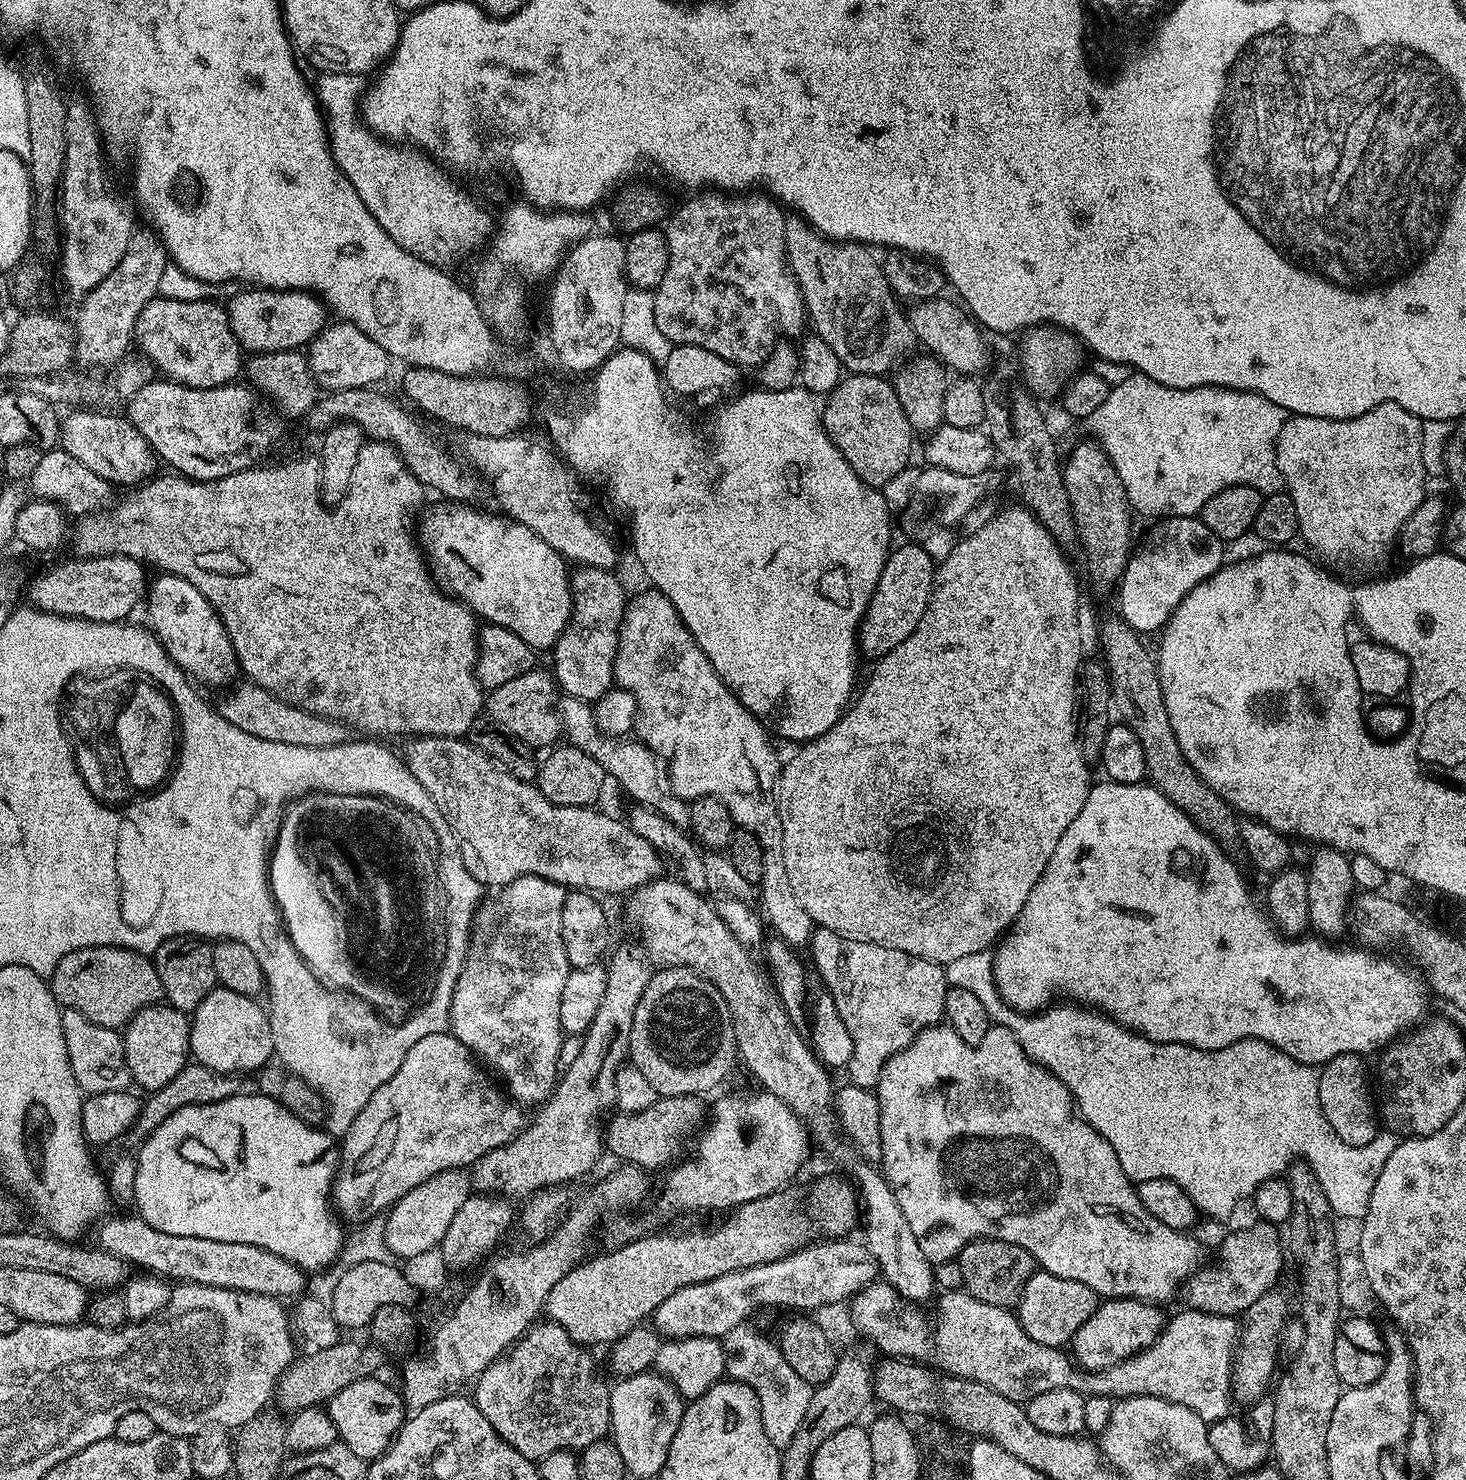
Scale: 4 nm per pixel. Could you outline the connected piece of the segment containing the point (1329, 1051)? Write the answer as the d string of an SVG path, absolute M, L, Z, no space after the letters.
M1151 782L1138 784L1104 784L1093 783L1088 789L1088 797L1074 822L1066 826L1058 846L1054 846L1054 854L1050 854L1050 862L1046 862L1046 870L1030 890L1030 898L1022 906L1022 910L1012 923L1011 931L995 945L992 958L992 969L1000 997L1011 1008L1021 1014L1039 1012L1053 1003L1055 992L1065 992L1081 1006L1097 1009L1116 1020L1124 1028L1129 1028L1154 1042L1163 1044L1185 1044L1198 1050L1222 1050L1239 1040L1265 1040L1280 1052L1284 1052L1299 1064L1324 1065L1328 1060L1340 1054L1354 1052L1379 1053L1388 1047L1393 1040L1415 1029L1429 1015L1428 981L1415 967L1407 968L1399 964L1392 954L1380 950L1369 950L1364 946L1356 948L1335 948L1335 943L1316 934L1304 934L1293 938L1285 934L1263 911L1256 909L1252 901L1252 892L1240 873L1240 868L1227 856L1225 849L1208 833L1203 832L1189 816L1166 794L1162 794Z

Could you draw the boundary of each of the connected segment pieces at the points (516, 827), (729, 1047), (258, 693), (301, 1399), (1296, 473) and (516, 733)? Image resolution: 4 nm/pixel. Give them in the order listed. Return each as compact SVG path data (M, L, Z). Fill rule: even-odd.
M417 736L407 741L408 749L402 752L410 774L422 782L426 794L434 798L438 810L456 833L456 839L476 860L467 861L470 874L481 886L495 890L503 888L519 876L546 878L555 884L563 884L568 890L600 892L624 892L631 894L637 888L657 879L665 870L665 861L642 834L638 834L631 823L615 820L604 812L595 812L589 806L558 806L551 804L541 794L535 783L520 780L507 768L491 760L471 742L454 736Z
M690 968L657 969L635 1007L628 1049L629 1061L645 1075L659 1097L704 1096L723 1082L738 1060L728 1000L709 980Z
M243 682L233 692L228 692L218 703L218 714L225 724L238 726L240 732L254 734L256 740L266 742L286 742L290 746L306 746L307 748L329 748L346 744L350 739L349 725L339 720L331 720L313 712L304 712L279 700L274 694L267 692L262 686L251 682Z
M344 1338L334 1346L293 1359L276 1385L276 1396L281 1406L287 1410L324 1406L330 1398L334 1398L334 1394L338 1394L338 1390L346 1390L350 1382L362 1382L375 1377L379 1373L376 1371L384 1364L385 1349L375 1342L367 1343L359 1344L356 1340Z
M1379 404L1374 406L1366 414L1362 414L1353 420L1331 420L1330 418L1314 418L1313 416L1289 415L1288 421L1282 426L1282 434L1276 439L1276 461L1278 470L1284 479L1284 488L1288 497L1294 502L1294 510L1298 510L1298 522L1300 523L1300 536L1314 551L1317 557L1325 556L1328 560L1361 560L1368 564L1371 560L1380 560L1388 551L1393 551L1397 543L1402 526L1418 510L1418 506L1424 501L1426 489L1424 489L1424 458L1426 449L1423 444L1422 421L1410 410L1406 410L1397 404Z
M534 666L510 682L491 689L486 696L486 716L502 732L507 732L513 740L520 740L533 750L548 750L561 739L562 727L557 712L558 685L551 671L543 672L540 666Z

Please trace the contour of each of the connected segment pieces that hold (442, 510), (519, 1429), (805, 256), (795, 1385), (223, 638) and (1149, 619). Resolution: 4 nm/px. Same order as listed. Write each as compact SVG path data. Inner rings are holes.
M468 502L440 503L444 504L436 504L432 509L429 507L418 520L418 543L436 577L436 583L472 609L477 617L518 634L526 646L534 650L555 648L572 618L569 561L560 556L550 542L542 542L530 526L522 526L507 514L495 516L492 512L483 512L480 509L483 507Z
M537 1322L489 1368L474 1381L474 1399L478 1410L490 1422L506 1443L533 1462L554 1454L554 1450L582 1450L590 1442L598 1442L609 1435L610 1388L600 1381L596 1364L587 1347L576 1344L566 1330L553 1322Z
M790 216L784 222L784 252L792 275L799 282L809 323L814 326L813 333L836 354L843 369L853 375L884 376L910 354L916 344L912 327L886 282L881 261L876 260L867 245L826 240L803 217Z
M752 1322L742 1323L722 1337L726 1354L726 1372L731 1379L740 1384L750 1386L758 1398L758 1406L762 1414L762 1426L774 1442L774 1446L783 1450L798 1434L802 1426L802 1418L806 1418L806 1410L810 1406L813 1385L803 1380L798 1373L782 1358L780 1347L775 1339L767 1340Z
M167 574L157 577L149 583L146 593L147 627L160 639L161 649L168 658L176 663L185 677L201 680L204 684L224 684L232 675L237 675L234 646L214 606L210 606L210 602L186 582L186 578Z
M1169 516L1153 524L1156 525L1152 528L1152 540L1146 541L1144 548L1137 547L1128 557L1128 565L1118 585L1118 593L1120 592L1118 615L1137 634L1159 633L1171 618L1172 611L1182 602L1182 598L1186 598L1186 594L1190 594L1194 586L1210 579L1226 563L1225 541L1219 540L1216 535L1209 532L1203 520L1196 516Z

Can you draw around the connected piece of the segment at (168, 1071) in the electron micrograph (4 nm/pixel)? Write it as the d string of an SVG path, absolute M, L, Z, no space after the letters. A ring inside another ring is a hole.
M167 1002L151 1004L128 1021L122 1032L124 1053L126 1066L130 1066L130 1074L137 1085L141 1084L147 1090L166 1086L166 1082L170 1082L170 1078L174 1078L174 1074L178 1074L178 1070L189 1063L189 1027L189 1017Z

